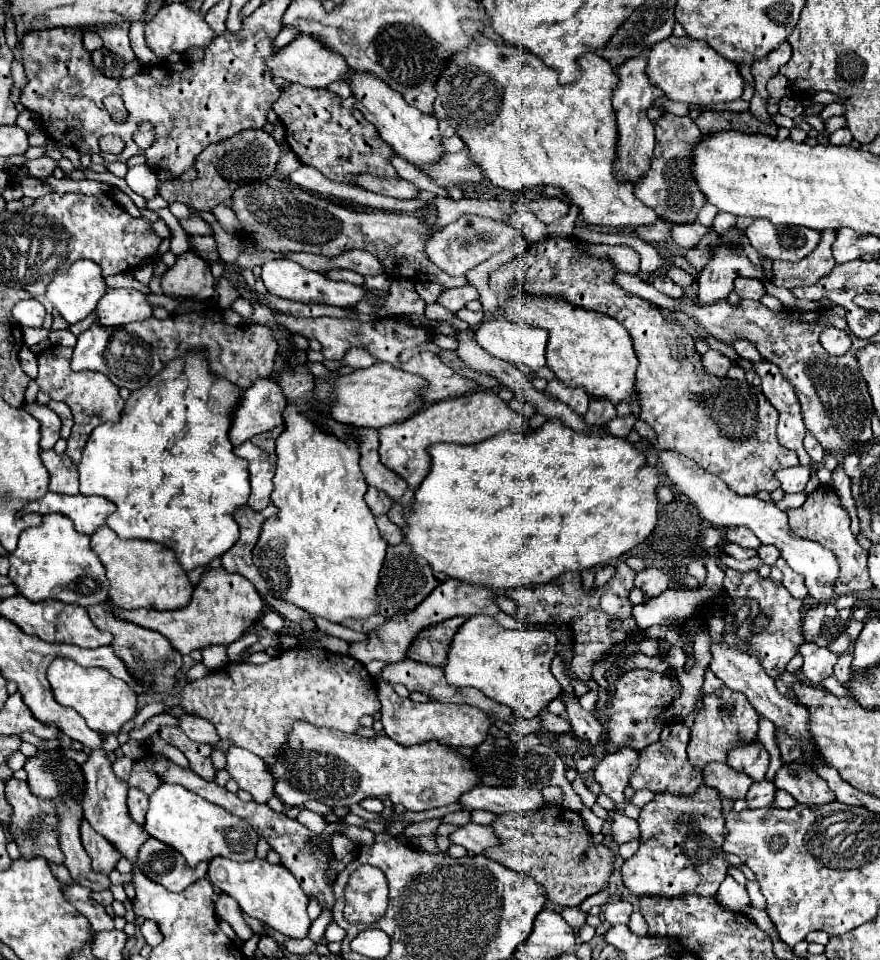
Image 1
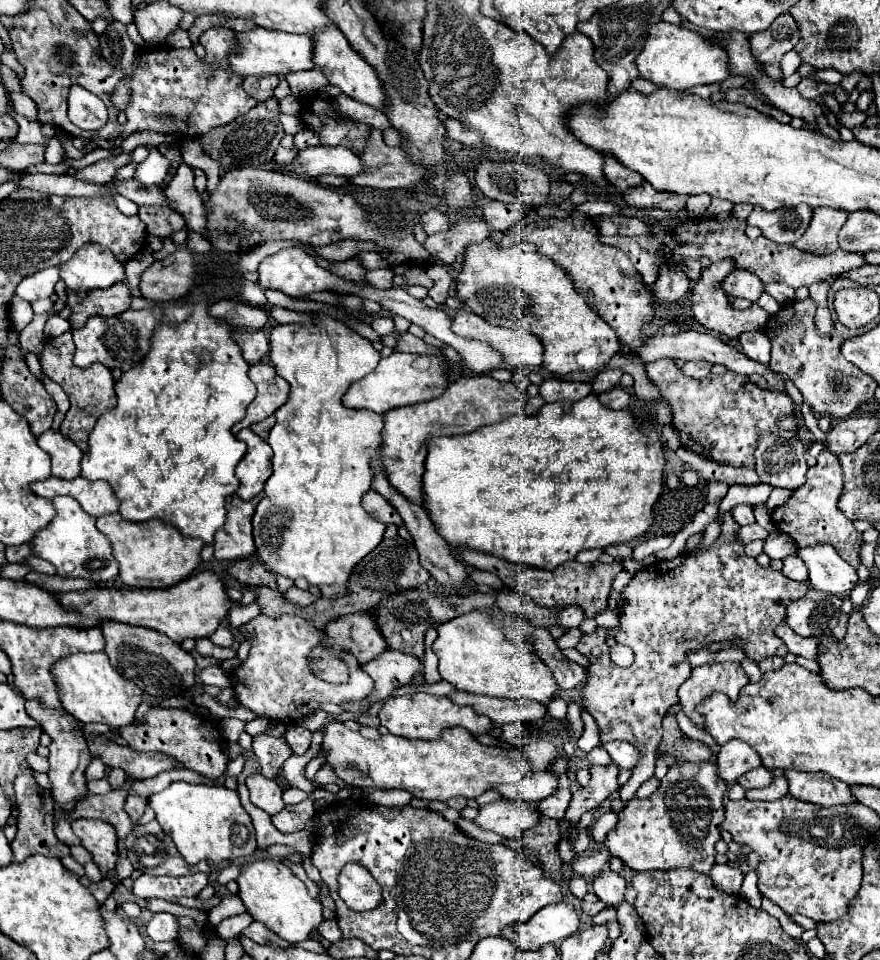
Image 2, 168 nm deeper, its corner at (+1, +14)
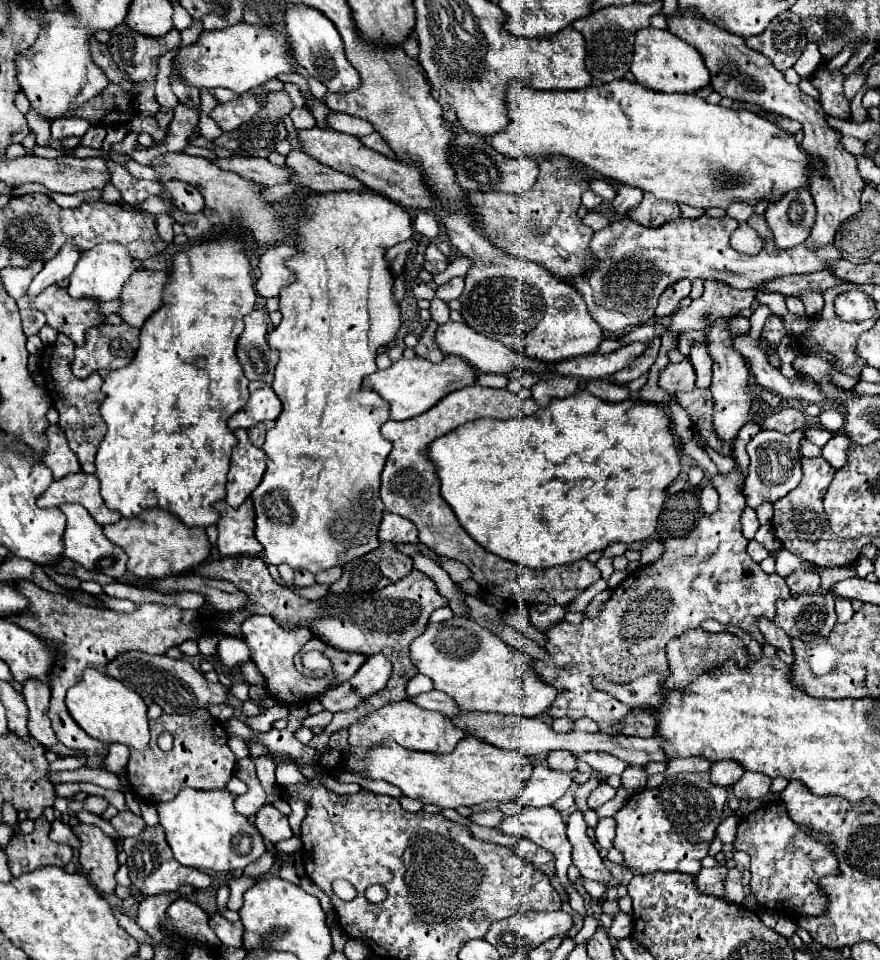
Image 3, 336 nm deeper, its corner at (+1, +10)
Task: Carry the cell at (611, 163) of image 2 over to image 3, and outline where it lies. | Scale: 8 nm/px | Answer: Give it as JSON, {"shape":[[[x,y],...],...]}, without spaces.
{"shape":[[[617,186],[617,196],[613,200],[613,210],[619,216],[625,216],[631,208],[635,208],[643,198],[643,192],[637,188],[625,188],[625,186]]]}

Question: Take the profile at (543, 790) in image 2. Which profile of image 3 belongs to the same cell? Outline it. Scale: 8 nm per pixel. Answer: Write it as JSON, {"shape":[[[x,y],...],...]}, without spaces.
{"shape":[[[535,766],[529,782],[525,784],[525,790],[521,794],[521,806],[551,806],[555,800],[559,800],[565,790],[571,786],[571,774],[557,772],[547,766]]]}

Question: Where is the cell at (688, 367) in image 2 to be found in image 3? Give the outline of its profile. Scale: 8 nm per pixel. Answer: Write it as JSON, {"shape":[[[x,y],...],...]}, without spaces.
{"shape":[[[683,360],[679,364],[667,364],[661,374],[659,374],[659,382],[657,382],[669,396],[673,402],[677,392],[691,392],[695,388],[695,370],[691,366],[689,360]]]}

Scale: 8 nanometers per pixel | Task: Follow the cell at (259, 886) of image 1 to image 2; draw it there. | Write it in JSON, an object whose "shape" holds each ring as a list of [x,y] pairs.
{"shape":[[[257,858],[241,864],[241,874],[237,878],[239,898],[243,900],[247,912],[253,920],[263,922],[275,934],[289,942],[303,942],[309,938],[309,932],[323,922],[321,904],[307,894],[305,884],[277,858]]]}

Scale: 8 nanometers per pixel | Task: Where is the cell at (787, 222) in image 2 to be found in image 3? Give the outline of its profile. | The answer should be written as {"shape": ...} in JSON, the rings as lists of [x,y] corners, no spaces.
{"shape":[[[809,188],[791,190],[781,200],[769,204],[765,220],[779,248],[793,248],[805,242],[815,224],[815,204]]]}

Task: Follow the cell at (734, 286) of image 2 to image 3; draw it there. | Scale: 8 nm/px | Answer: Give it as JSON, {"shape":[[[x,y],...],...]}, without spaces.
{"shape":[[[707,280],[705,292],[701,298],[693,300],[691,306],[679,308],[671,316],[671,332],[683,334],[689,330],[705,332],[713,326],[717,318],[733,318],[741,310],[751,308],[755,300],[755,290],[735,290],[727,284],[717,284]]]}

